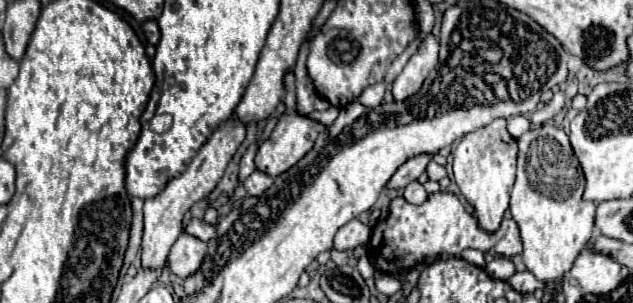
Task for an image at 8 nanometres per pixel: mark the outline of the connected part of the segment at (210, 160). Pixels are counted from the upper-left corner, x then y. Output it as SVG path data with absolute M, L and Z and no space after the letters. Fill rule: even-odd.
M230 118L224 126L220 126L208 142L200 148L200 152L194 156L190 166L184 174L170 180L166 188L154 196L144 200L144 238L142 238L142 268L158 268L158 264L164 264L172 244L182 234L182 216L190 210L192 204L206 198L222 178L228 160L234 156L236 148L246 136L246 126L238 122L236 118Z

